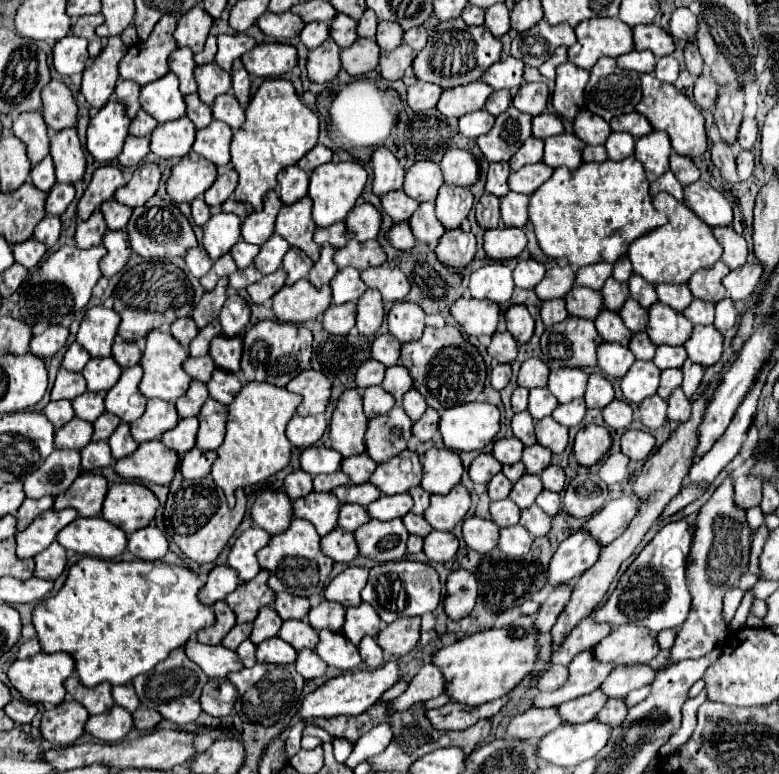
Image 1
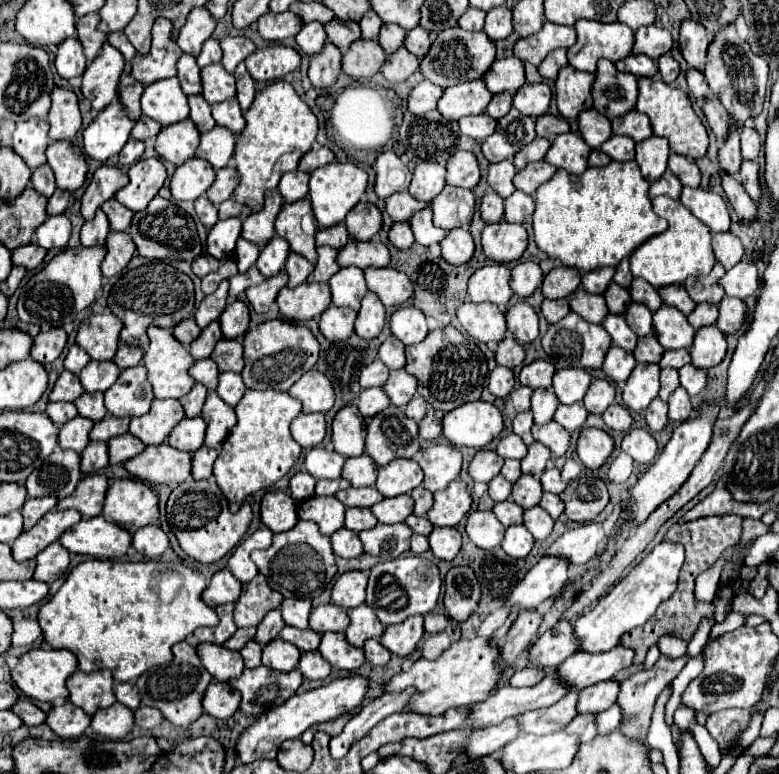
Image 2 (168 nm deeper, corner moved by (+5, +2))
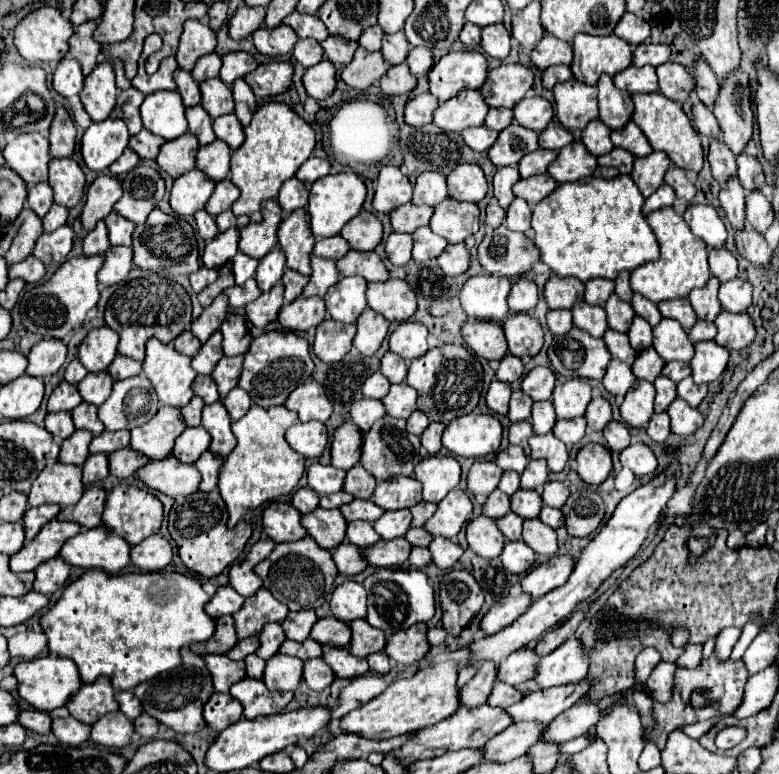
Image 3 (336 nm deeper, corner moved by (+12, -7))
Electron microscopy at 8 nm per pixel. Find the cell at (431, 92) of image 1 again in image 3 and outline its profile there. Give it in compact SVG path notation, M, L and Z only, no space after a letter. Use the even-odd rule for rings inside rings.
M430 92L418 94L412 100L408 100L406 110L404 110L404 120L410 126L424 126L424 124L432 122L432 112L436 108L438 108L436 96L432 96Z

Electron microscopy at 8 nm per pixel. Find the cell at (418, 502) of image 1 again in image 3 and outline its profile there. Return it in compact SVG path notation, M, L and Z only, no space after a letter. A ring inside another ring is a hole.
M420 502L420 504L416 504L414 508L410 508L412 510L412 526L416 526L416 528L420 528L420 526L424 526L424 522L434 514L434 510L436 510L436 504L430 504L430 502Z

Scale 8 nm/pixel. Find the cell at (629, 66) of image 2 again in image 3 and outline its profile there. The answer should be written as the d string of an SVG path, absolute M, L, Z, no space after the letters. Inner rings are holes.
M628 66L614 76L614 84L622 90L628 90L630 94L658 90L658 78L656 78L656 72L652 66L642 66L642 68Z

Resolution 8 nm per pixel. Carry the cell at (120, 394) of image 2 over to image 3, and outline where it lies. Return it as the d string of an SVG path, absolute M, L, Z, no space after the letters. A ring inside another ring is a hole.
M144 374L114 384L110 398L98 406L106 430L132 430L146 424L158 410L156 394Z

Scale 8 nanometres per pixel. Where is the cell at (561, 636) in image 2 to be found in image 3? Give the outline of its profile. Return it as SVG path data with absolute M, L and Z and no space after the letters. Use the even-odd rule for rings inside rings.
M520 648L500 662L498 678L504 680L506 684L520 686L528 680L534 680L538 672L536 670L538 662L540 662L540 656L534 652L534 648Z

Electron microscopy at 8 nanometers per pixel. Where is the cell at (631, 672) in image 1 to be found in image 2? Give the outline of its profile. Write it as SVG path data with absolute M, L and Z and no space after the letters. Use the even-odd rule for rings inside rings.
M603 681L591 687L585 687L579 691L579 703L577 713L601 713L607 711L615 701L619 693L619 683L615 681Z

